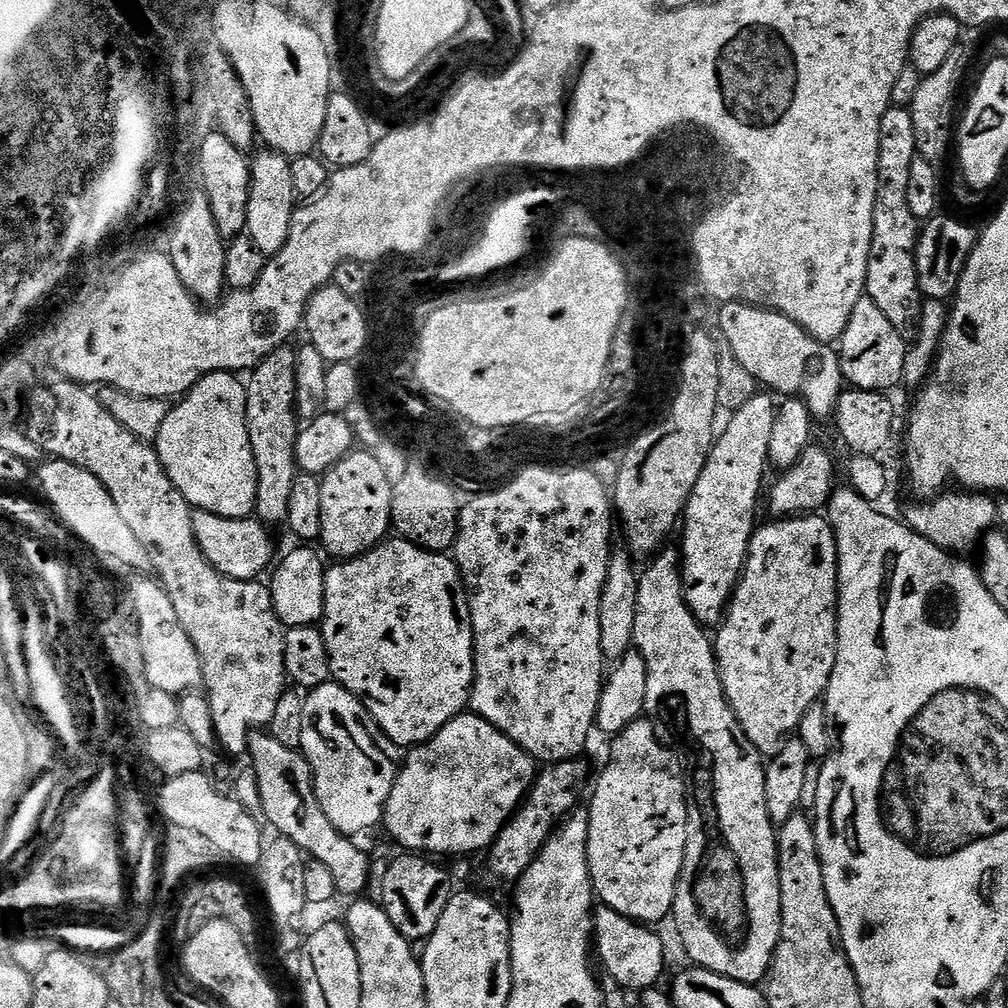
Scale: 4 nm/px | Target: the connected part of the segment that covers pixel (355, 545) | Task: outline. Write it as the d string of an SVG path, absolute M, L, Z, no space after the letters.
M353 450L344 459L338 461L327 472L323 473L322 486L322 534L319 543L324 544L323 551L336 556L337 561L352 560L364 552L376 547L389 535L392 528L392 486L388 480L385 461L380 460L367 450Z

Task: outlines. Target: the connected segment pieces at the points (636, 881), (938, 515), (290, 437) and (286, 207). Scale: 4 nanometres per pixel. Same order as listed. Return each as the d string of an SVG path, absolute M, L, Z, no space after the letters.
M641 718L611 741L612 757L608 760L608 769L597 780L595 777L590 792L592 805L586 808L588 865L599 903L605 908L618 910L618 914L626 918L649 926L659 925L659 920L667 921L672 915L688 837L686 772L681 757L675 751L672 753L670 749L663 748L656 732L657 725L651 719Z
M951 490L945 491L943 494L927 501L917 503L917 508L912 508L906 517L906 523L913 532L916 532L922 538L926 538L930 542L934 542L934 546L938 546L943 552L951 552L953 554L968 554L972 547L979 545L989 532L997 527L996 518L997 501L991 495L982 492L970 492L967 490Z
M285 346L274 350L261 364L251 369L246 380L246 426L258 474L255 519L263 524L283 525L290 510L290 494L298 475L296 467L296 440L301 425L296 424L296 356L297 349Z
M263 150L250 160L252 185L248 191L248 209L246 235L262 250L265 258L277 256L286 246L286 238L290 234L292 214L298 207L298 197L294 190L294 174L289 157L281 156L279 152Z

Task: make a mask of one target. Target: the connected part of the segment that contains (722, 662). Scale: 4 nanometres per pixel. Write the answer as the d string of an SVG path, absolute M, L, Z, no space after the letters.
M801 514L787 518L776 518L773 524L761 523L752 534L752 541L748 547L748 561L744 564L744 570L739 584L728 602L728 611L724 613L722 623L719 625L720 633L714 636L716 650L716 665L720 671L720 681L724 687L726 698L750 742L760 751L765 758L775 756L780 745L785 739L791 737L799 729L802 718L810 706L814 706L828 691L830 674L834 670L836 661L836 614L838 611L838 597L840 594L840 579L838 578L838 554L836 553L836 535L832 525L820 514Z

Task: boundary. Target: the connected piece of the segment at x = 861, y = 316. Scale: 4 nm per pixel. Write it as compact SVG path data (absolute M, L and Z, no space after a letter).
M860 300L858 306L854 306L854 314L850 314L850 322L838 341L840 369L845 381L854 388L887 393L888 388L903 381L902 366L906 366L907 353L906 338L894 330L890 318L886 318L886 314L882 314L872 300Z

